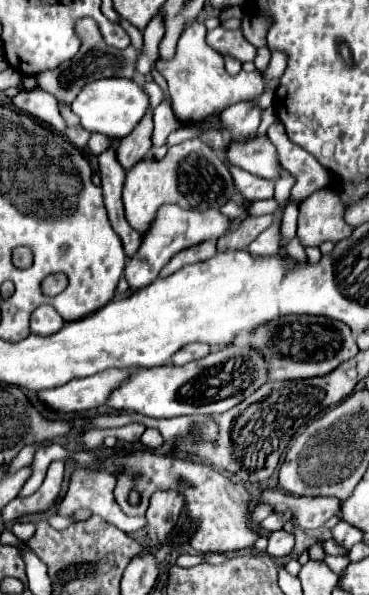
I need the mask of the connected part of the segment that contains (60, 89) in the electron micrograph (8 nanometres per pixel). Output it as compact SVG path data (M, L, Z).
M79 18L75 22L75 34L81 40L81 48L75 54L75 58L71 58L69 62L63 62L61 66L57 66L53 70L39 72L35 76L39 88L53 94L57 100L61 100L65 104L71 104L71 100L75 100L75 96L79 94L79 88L83 88L83 84L87 84L87 82L101 80L101 78L133 78L133 74L135 74L137 50L133 46L127 46L125 50L107 46L101 38L101 32L99 32L97 24L91 22L91 20L93 18Z

